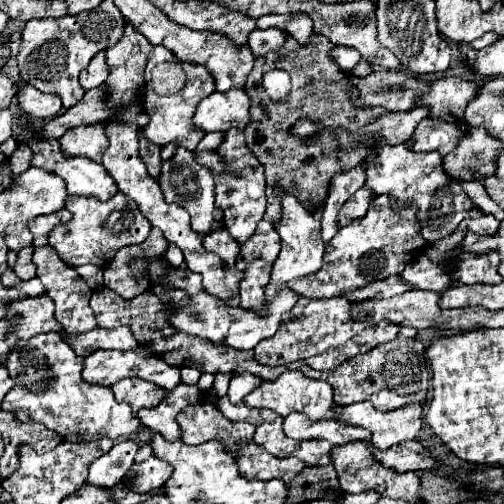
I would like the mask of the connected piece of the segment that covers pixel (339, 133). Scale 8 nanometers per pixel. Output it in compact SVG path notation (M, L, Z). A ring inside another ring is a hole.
M314 34L306 46L300 46L292 36L284 42L286 46L278 52L268 52L266 56L256 58L254 70L246 80L246 90L252 100L252 120L246 126L246 146L254 152L254 156L264 166L266 174L266 198L268 208L264 220L278 220L280 216L280 200L286 192L292 192L306 208L310 204L320 204L328 196L328 184L334 172L342 168L354 168L368 154L370 148L356 144L352 134L362 126L374 122L378 116L388 114L384 108L356 108L348 96L354 90L348 88L346 74L340 66L328 56L328 50L334 46L324 36ZM270 70L286 70L292 80L292 88L288 96L280 102L266 102L260 98L260 76ZM264 102L264 108L258 110L258 104ZM298 118L310 118L318 124L326 124L326 130L316 134L314 138L298 138L290 134L290 128Z

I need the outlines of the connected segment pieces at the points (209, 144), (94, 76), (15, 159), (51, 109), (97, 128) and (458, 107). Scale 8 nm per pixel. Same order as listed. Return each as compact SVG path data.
M224 132L207 133L198 144L195 151L200 152L204 150L216 150L223 142L224 137Z
M98 52L94 56L94 60L90 62L90 66L86 70L82 70L80 74L80 84L84 90L90 90L90 88L96 88L100 86L106 76L108 76L108 66L106 66L106 58L104 58L104 52Z
M26 144L18 146L16 152L10 156L10 168L12 168L12 184L16 180L16 176L20 176L22 172L26 172L26 168L30 168L30 148Z
M24 86L18 90L18 102L30 116L36 118L54 118L62 112L62 100L58 100L58 96L42 94L32 86Z
M106 122L70 128L60 138L62 152L66 156L86 156L86 158L92 158L94 162L102 162L106 144L110 144L110 140L106 140L106 132L102 130L102 124Z
M442 78L430 84L430 92L418 98L418 106L432 108L432 118L460 122L468 102L476 96L478 84L460 78Z

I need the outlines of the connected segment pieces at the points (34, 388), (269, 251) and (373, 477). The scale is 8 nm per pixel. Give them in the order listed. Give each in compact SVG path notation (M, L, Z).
M42 332L30 340L18 342L6 358L6 368L16 380L16 386L6 394L2 410L30 410L30 416L46 428L58 432L68 442L90 442L100 438L120 440L140 430L140 420L134 418L128 404L116 402L112 388L88 384L82 380L82 358L66 344L58 346L58 332Z
M268 224L264 232L256 230L256 234L242 246L236 268L242 270L246 268L246 264L250 264L250 260L256 260L256 258L268 260L270 264L274 264L274 260L278 258L278 252L280 252L280 236L274 230L274 226Z
M350 442L344 446L336 446L332 452L334 464L336 464L336 472L338 472L338 480L344 492L348 494L360 494L366 490L374 490L380 496L388 496L388 498L402 498L406 502L418 502L420 498L420 478L414 472L406 472L406 474L398 474L390 468L384 468L380 462L376 462L370 454L370 450L366 448L366 442Z

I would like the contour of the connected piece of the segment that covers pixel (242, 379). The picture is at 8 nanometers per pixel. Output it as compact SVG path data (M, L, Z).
M242 372L242 374L234 374L230 380L230 388L228 388L228 398L232 404L238 404L244 396L248 396L254 388L258 388L258 384L262 384L264 380L250 374L250 372Z

